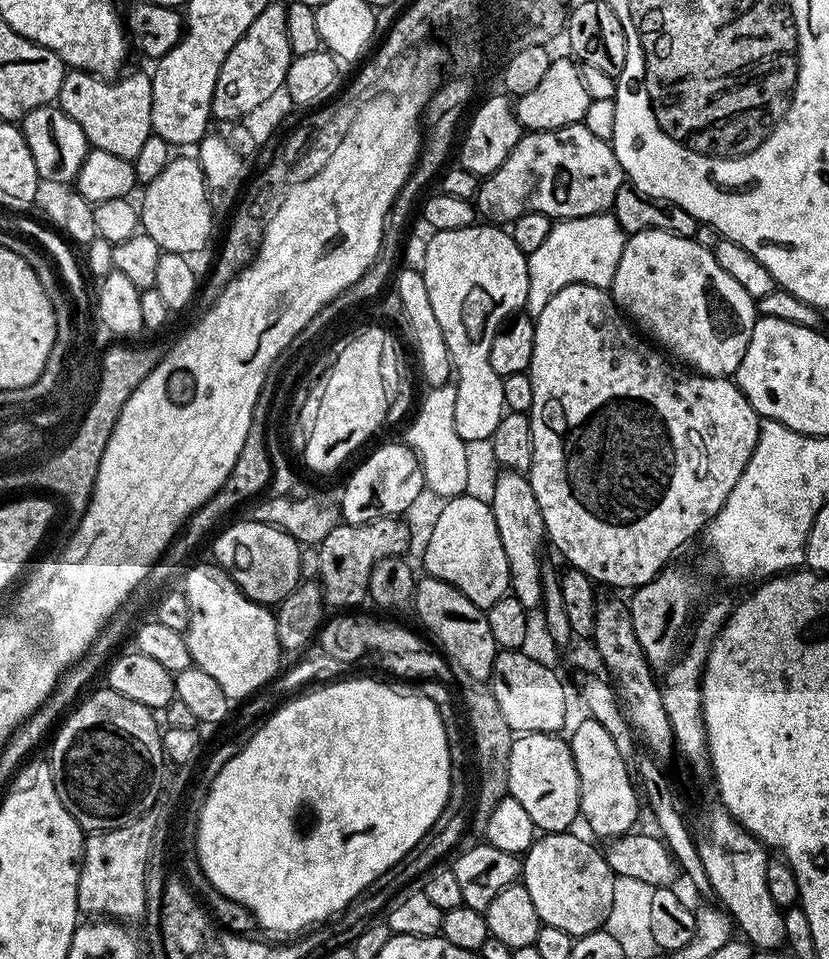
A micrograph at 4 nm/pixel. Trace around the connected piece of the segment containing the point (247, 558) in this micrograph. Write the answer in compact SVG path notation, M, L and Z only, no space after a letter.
M245 518L221 531L212 544L215 563L223 568L238 587L258 604L279 605L296 587L300 576L301 545L280 528L266 526L262 522Z

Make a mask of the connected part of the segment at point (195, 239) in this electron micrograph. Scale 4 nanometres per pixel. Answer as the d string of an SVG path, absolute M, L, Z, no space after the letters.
M191 155L172 158L168 165L153 181L143 189L144 201L139 201L140 227L154 242L158 242L161 252L200 252L212 236L212 204L202 166Z

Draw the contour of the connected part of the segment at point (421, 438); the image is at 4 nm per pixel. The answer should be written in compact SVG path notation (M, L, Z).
M447 384L429 389L426 394L414 422L402 438L406 445L416 453L423 466L427 489L444 499L452 499L465 493L467 481L466 443L458 437L458 432L454 428L456 388L455 385Z

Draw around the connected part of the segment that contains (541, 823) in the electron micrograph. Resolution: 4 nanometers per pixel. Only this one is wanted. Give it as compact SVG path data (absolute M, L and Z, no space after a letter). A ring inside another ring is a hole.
M551 732L517 735L510 746L508 795L526 809L530 822L534 822L541 833L569 831L580 816L580 787L571 743L563 735Z

